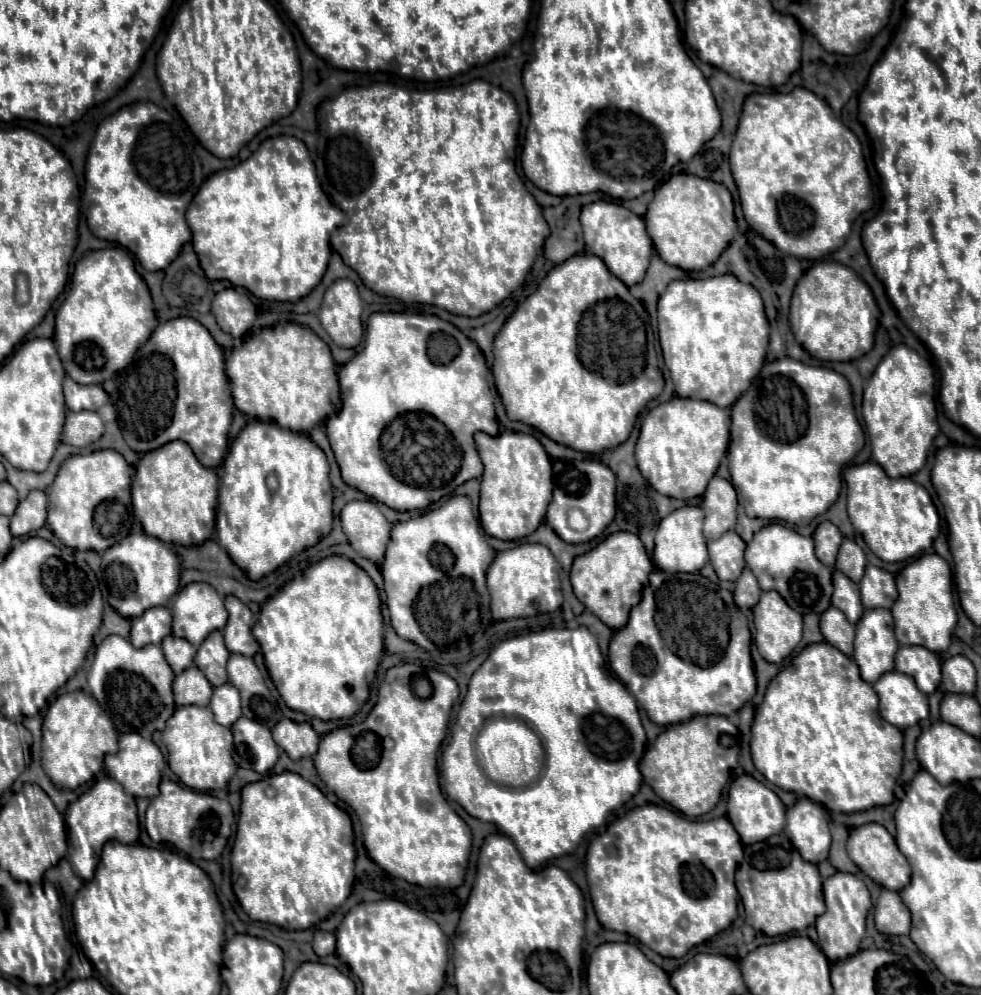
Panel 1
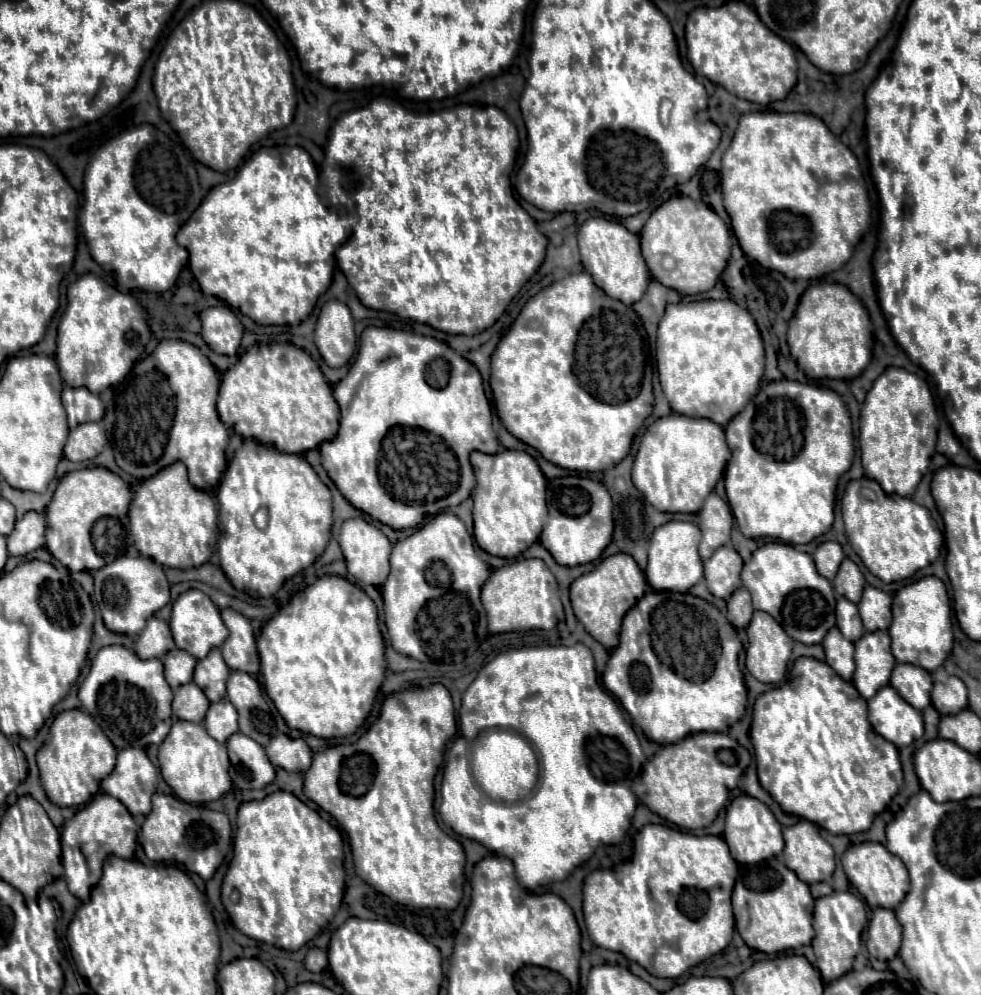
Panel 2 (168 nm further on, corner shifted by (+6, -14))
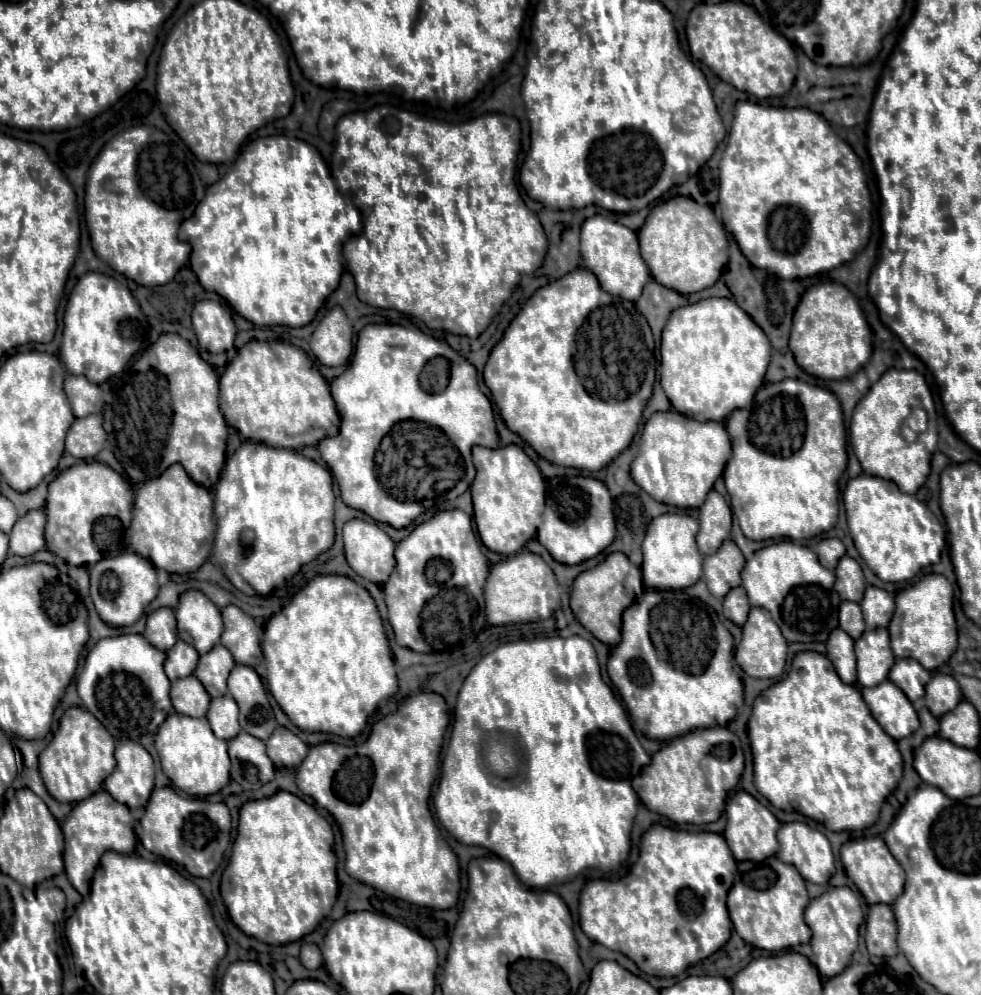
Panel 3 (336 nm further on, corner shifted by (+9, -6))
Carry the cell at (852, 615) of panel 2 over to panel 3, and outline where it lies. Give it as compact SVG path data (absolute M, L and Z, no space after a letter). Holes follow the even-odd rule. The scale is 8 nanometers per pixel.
M842 602L840 604L840 628L850 636L850 638L860 638L864 632L864 618L862 610L856 602Z

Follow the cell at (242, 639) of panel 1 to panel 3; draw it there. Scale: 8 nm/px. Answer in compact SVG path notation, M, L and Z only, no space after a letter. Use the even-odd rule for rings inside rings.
M236 606L222 608L222 614L224 614L222 644L228 646L228 650L236 658L236 664L246 664L246 666L262 664L264 656L254 618L250 618Z

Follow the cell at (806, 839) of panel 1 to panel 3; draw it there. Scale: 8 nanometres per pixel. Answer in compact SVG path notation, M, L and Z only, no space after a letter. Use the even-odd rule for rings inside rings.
M788 822L788 824L780 826L778 842L780 842L778 858L782 862L788 862L788 864L796 866L796 870L800 870L800 874L802 874L802 878L806 882L828 886L828 880L832 878L836 868L834 868L834 854L832 854L830 842L828 842L828 838L822 832L810 828L804 822Z

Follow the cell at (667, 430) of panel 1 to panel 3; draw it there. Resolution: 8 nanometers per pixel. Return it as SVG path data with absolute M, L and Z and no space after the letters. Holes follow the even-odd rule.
M676 410L656 412L644 424L640 450L632 462L632 478L658 502L700 508L716 478L724 472L730 452L730 438L722 422L696 422Z

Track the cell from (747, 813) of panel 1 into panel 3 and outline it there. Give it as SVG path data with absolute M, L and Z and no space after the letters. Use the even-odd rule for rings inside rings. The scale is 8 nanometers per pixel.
M738 790L730 798L730 802L726 806L726 818L728 818L728 824L726 824L726 830L724 830L724 838L726 838L736 860L740 860L740 862L744 862L744 860L762 862L764 858L770 858L778 852L776 832L780 828L780 822L776 820L776 816L766 806L762 806L748 792Z

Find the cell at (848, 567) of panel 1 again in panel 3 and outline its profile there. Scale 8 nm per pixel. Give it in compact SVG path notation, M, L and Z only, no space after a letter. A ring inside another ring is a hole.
M850 556L840 558L840 566L836 566L836 592L840 594L840 598L860 602L864 596L864 588L866 582L860 564Z

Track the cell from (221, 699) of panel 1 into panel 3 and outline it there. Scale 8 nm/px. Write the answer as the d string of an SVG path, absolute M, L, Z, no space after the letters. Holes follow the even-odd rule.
M228 694L224 698L212 698L206 718L212 726L212 732L220 740L232 740L240 732L238 706L236 706L236 700Z

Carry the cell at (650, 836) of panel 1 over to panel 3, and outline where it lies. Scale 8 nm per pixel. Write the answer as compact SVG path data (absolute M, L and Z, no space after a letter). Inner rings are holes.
M654 824L640 844L640 858L628 876L620 880L592 880L580 894L580 926L584 934L616 952L626 954L650 976L672 978L688 966L718 952L730 938L732 922L728 918L726 896L734 884L736 860L722 834L686 832Z

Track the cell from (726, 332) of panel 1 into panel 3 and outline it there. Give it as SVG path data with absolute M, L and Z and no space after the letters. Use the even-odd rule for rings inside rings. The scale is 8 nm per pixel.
M708 298L696 304L676 308L664 330L660 344L660 384L672 402L672 408L680 414L706 422L724 422L732 410L750 406L756 390L764 384L764 374L770 364L770 342L766 334L752 322L748 314L730 298Z

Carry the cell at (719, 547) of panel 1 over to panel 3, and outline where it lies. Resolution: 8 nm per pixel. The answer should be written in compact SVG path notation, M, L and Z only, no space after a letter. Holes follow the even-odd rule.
M726 540L716 554L704 558L704 580L710 594L716 598L724 598L732 588L740 586L742 568L744 556L740 548L732 540Z

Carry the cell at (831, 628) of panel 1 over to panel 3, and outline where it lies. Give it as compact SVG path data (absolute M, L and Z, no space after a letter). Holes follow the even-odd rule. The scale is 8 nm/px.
M836 628L828 642L826 642L826 648L828 648L828 658L832 660L836 672L840 674L842 682L844 684L854 684L856 682L856 660L854 660L854 640L844 634L844 630Z

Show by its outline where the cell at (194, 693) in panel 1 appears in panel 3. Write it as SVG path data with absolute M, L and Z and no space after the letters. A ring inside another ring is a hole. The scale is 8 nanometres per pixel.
M196 676L180 678L180 682L172 682L170 698L178 714L192 718L204 718L210 706L210 696L204 690L204 686L200 686L200 680Z

